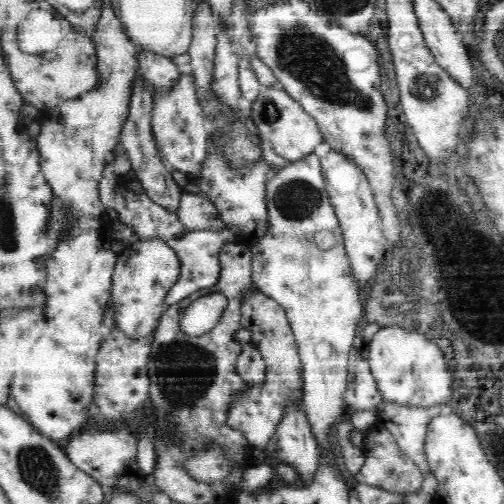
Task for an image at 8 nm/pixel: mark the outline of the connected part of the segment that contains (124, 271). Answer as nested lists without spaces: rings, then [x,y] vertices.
[[[159,236],[139,239],[118,253],[112,274],[111,300],[114,300],[119,328],[128,336],[147,336],[156,329],[161,316],[167,311],[167,294],[182,276],[183,261],[179,253]]]

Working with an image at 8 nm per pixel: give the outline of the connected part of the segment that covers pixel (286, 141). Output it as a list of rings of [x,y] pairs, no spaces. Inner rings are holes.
[[[264,88],[261,97],[253,102],[251,112],[252,122],[258,130],[257,134],[269,138],[275,152],[287,162],[296,163],[314,155],[316,146],[324,142],[317,123],[306,115],[306,111],[286,91]]]

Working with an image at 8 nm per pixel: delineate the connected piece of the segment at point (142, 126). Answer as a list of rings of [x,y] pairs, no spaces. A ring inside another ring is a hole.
[[[137,71],[129,85],[128,116],[126,116],[125,124],[121,129],[119,145],[129,159],[134,176],[140,183],[140,188],[142,188],[144,194],[150,197],[152,202],[159,204],[170,212],[174,212],[179,209],[183,191],[173,181],[171,168],[159,155],[158,144],[155,142],[155,135],[151,128],[153,98],[153,88],[145,80],[143,73]]]

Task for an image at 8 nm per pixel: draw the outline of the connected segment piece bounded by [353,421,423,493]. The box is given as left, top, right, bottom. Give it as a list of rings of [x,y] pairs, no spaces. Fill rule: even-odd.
[[[376,421],[362,431],[360,448],[364,455],[364,466],[354,475],[354,483],[370,484],[402,493],[414,493],[422,487],[423,475],[418,466],[398,447],[394,435],[381,422]]]

